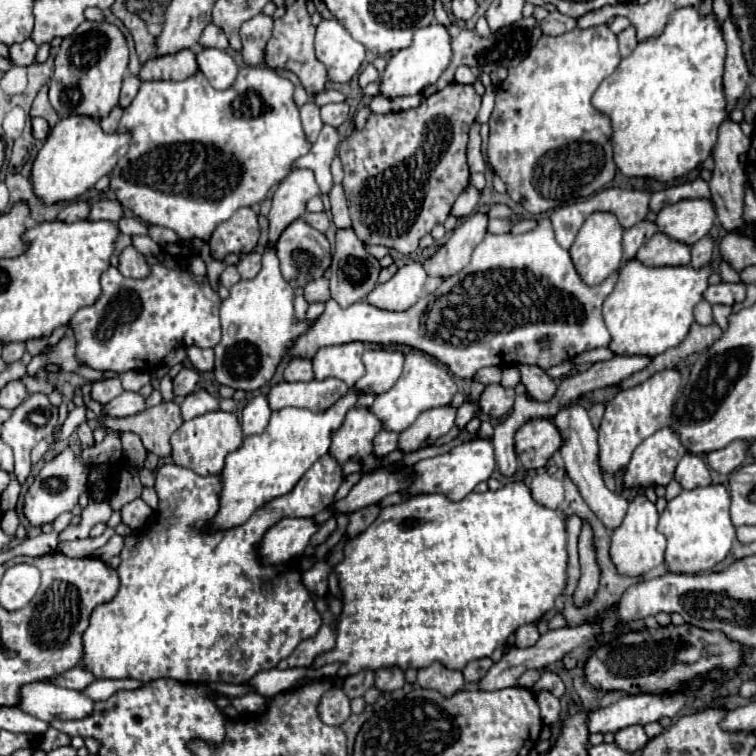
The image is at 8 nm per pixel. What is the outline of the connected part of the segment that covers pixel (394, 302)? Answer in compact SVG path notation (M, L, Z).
M420 261L402 265L396 271L396 275L388 283L378 285L366 297L366 301L380 309L404 311L426 295L426 291L424 291L426 277L428 277L428 273Z

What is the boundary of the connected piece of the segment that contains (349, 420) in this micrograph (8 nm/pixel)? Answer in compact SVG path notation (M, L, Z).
M368 407L348 411L344 425L332 435L330 455L340 463L372 455L372 441L384 429L382 421Z

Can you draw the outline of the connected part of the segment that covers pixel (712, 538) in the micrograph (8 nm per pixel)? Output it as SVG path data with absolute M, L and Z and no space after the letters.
M712 483L708 487L696 487L682 491L668 501L660 515L658 529L666 537L666 565L672 573L698 573L708 571L716 563L724 561L734 543L734 525L730 521L730 493L724 485Z

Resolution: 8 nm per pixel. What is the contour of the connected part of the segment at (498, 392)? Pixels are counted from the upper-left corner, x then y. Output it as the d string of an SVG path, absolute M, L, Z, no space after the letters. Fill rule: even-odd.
M500 383L486 385L484 393L480 395L480 409L482 409L482 413L498 419L512 409L514 397L516 397L514 389L506 389Z

